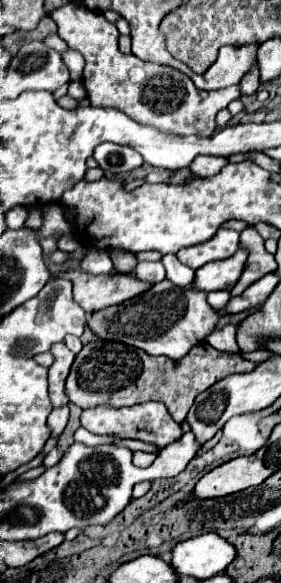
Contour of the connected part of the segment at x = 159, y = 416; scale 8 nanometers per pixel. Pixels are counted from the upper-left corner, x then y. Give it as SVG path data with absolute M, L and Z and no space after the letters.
M155 401L133 405L133 407L123 407L123 409L107 407L107 405L89 407L89 409L83 409L83 413L81 413L81 425L95 435L111 435L117 439L139 439L139 441L155 445L157 449L171 445L173 441L177 441L183 435L181 425L171 419L167 407L163 403L155 403Z

